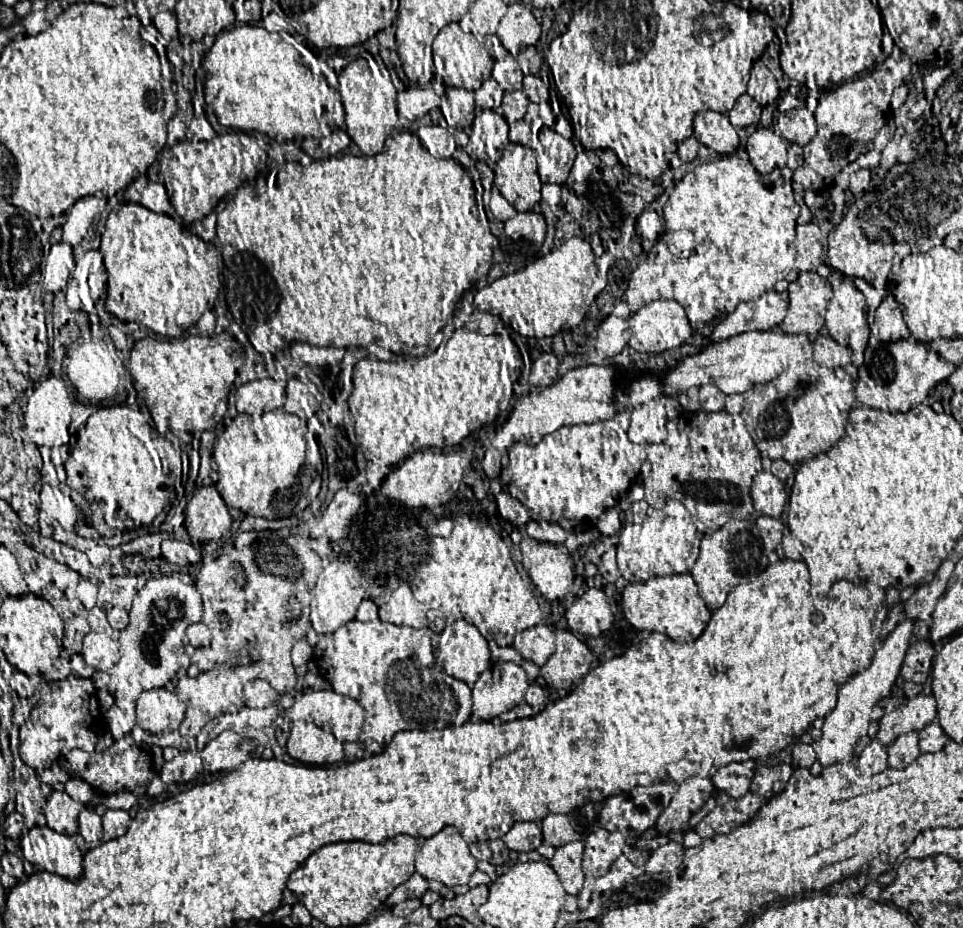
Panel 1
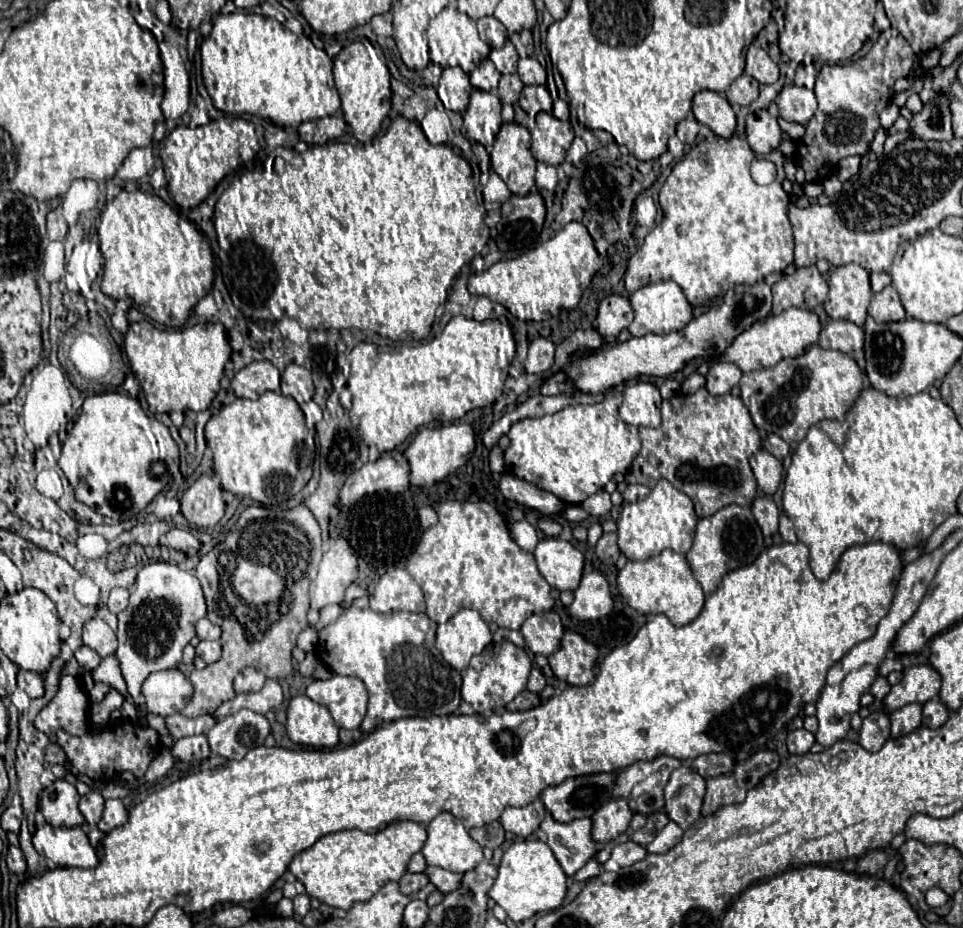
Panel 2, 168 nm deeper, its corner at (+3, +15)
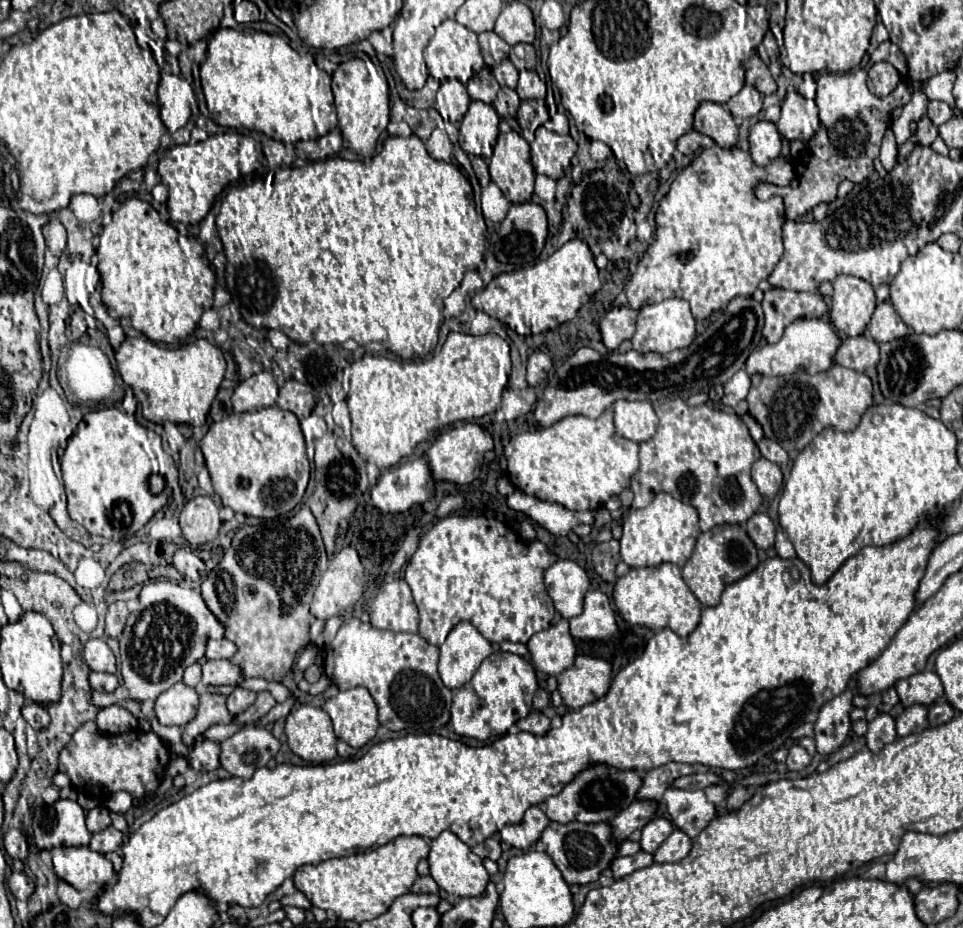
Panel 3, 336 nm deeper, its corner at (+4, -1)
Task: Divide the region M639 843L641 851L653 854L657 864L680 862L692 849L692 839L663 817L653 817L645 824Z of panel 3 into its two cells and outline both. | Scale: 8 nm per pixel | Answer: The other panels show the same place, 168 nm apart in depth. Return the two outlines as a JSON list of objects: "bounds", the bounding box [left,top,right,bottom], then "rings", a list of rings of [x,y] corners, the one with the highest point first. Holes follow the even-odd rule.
[{"bounds":[639,817,675,854],"rings":[[[653,817],[641,829],[641,840],[639,841],[641,851],[655,854],[658,847],[660,847],[664,840],[668,839],[668,836],[672,835],[674,830],[675,827],[673,827],[671,819]]]},{"bounds":[653,828,692,863],"rings":[[[675,828],[672,835],[668,836],[668,839],[664,840],[656,853],[653,854],[654,863],[680,862],[688,856],[690,849],[692,849],[692,839],[678,828]]]}]

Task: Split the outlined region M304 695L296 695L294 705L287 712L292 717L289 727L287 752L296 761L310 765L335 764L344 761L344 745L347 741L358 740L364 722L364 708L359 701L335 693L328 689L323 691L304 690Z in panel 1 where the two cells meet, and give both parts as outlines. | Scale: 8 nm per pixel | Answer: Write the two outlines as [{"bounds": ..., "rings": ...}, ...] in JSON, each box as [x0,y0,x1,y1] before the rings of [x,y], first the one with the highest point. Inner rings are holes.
[{"bounds":[287,689,364,742],"rings":[[[328,689],[323,691],[304,690],[304,695],[296,695],[294,705],[287,712],[287,716],[292,717],[289,721],[308,723],[313,727],[318,727],[324,731],[331,732],[332,735],[344,742],[358,740],[361,727],[364,722],[364,708],[359,701],[350,697],[335,693],[334,690]]]},{"bounds":[287,722,345,765],"rings":[[[303,722],[290,723],[287,752],[296,761],[310,765],[335,764],[344,761],[345,742],[331,732]]]}]

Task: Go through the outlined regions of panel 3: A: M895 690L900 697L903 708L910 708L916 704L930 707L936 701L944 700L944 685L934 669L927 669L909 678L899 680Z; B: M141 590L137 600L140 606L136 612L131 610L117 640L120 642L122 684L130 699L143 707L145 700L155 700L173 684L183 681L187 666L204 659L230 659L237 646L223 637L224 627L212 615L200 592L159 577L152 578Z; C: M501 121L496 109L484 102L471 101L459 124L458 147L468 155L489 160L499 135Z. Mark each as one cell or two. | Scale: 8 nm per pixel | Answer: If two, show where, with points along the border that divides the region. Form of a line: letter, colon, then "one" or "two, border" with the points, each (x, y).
A: one
B: two, border (223, 637), (220, 639), (212, 638), (205, 645), (204, 658)
C: one

